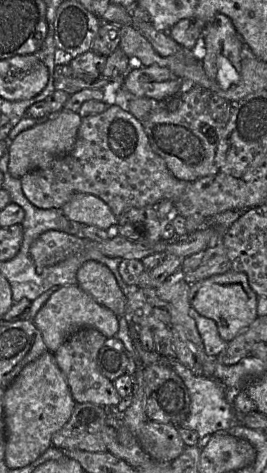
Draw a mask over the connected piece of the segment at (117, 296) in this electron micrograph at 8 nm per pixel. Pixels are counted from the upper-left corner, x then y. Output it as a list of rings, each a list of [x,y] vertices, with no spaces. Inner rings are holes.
[[[93,260],[85,262],[77,272],[77,282],[77,285],[98,304],[109,308],[118,317],[126,315],[126,296],[107,266]]]

